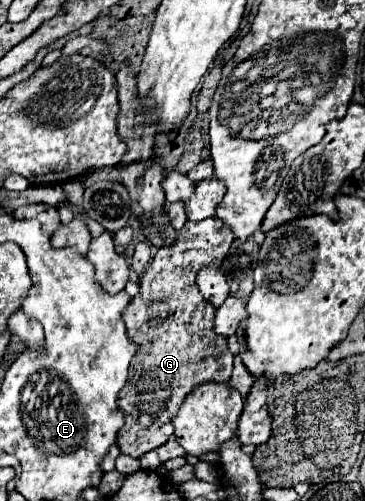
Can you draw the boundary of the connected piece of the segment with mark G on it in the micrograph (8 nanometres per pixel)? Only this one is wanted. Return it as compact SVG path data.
M217 216L207 218L203 222L187 220L185 226L177 232L175 246L159 248L153 256L147 270L139 276L139 294L131 298L129 306L123 310L123 320L127 328L127 336L133 344L139 346L135 358L129 366L129 378L123 390L119 392L117 404L125 414L125 426L117 434L117 446L121 454L141 458L149 450L159 448L169 440L173 434L171 420L177 416L179 406L183 404L185 396L199 384L205 382L227 382L233 370L233 356L227 348L227 338L213 332L213 318L215 306L209 304L195 284L195 274L207 266L221 266L223 258L227 256L231 242L235 240L231 228L223 224Z

